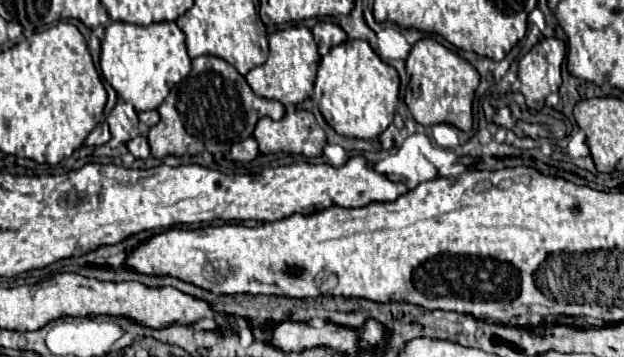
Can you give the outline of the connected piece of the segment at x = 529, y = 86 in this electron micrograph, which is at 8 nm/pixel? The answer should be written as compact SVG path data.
M541 38L521 58L519 80L521 94L531 110L541 108L550 93L557 93L562 83L561 66L566 57L566 46L557 38Z

